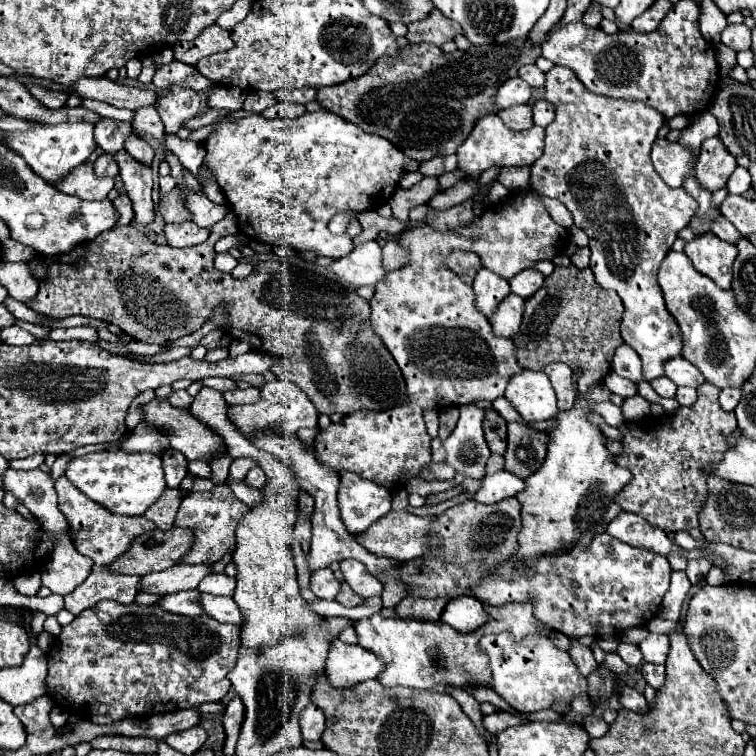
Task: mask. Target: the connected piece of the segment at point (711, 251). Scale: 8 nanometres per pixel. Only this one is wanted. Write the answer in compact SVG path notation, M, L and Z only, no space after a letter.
M701 234L685 244L687 258L693 262L695 270L711 278L719 288L731 288L731 266L737 258L737 248L719 240L715 234Z

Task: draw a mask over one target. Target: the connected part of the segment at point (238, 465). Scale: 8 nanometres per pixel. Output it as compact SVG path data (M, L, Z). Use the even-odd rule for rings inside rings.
M235 458L229 468L229 480L241 480L255 466L253 458Z

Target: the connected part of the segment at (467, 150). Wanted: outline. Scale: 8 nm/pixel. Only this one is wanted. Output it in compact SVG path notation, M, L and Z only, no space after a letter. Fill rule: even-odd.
M487 114L477 122L477 126L469 134L469 138L457 148L459 170L463 170L467 176L479 176L491 166L533 164L543 154L543 138L545 138L545 130L541 126L531 126L529 130L515 132L515 130L507 128L497 114Z

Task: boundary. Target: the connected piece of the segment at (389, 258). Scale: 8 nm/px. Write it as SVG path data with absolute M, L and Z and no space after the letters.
M389 240L383 246L383 264L387 266L387 270L395 270L401 268L409 262L409 252L397 242L397 240Z

